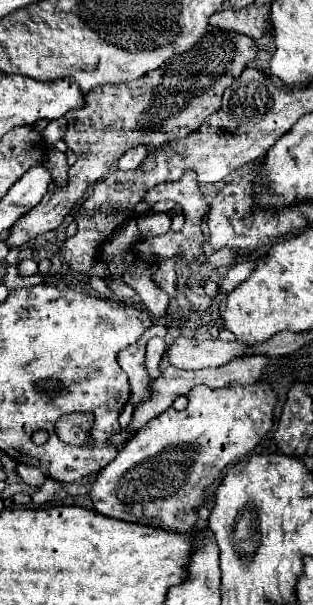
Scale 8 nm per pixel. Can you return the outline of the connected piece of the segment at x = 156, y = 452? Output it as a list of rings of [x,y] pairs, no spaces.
[[[236,384],[220,390],[196,386],[188,394],[188,408],[184,412],[168,408],[164,414],[150,420],[124,444],[116,460],[98,472],[90,488],[90,500],[94,504],[94,510],[104,516],[126,522],[150,524],[176,532],[190,532],[198,520],[196,510],[204,504],[204,490],[218,480],[220,472],[228,464],[238,462],[242,456],[252,452],[270,432],[274,404],[276,396],[272,388],[266,388],[266,384],[254,386]]]

